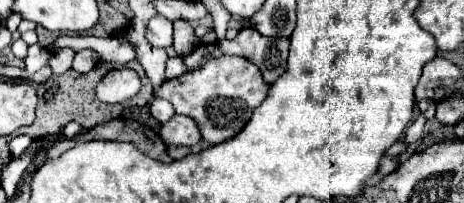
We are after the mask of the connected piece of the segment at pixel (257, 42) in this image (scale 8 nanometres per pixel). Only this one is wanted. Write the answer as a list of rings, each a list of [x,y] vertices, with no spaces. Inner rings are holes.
[[[242,28],[238,36],[230,40],[218,42],[222,54],[234,54],[250,60],[262,72],[262,78],[268,84],[274,84],[278,76],[286,72],[288,58],[288,40],[286,38],[266,38],[258,34],[254,28]]]

